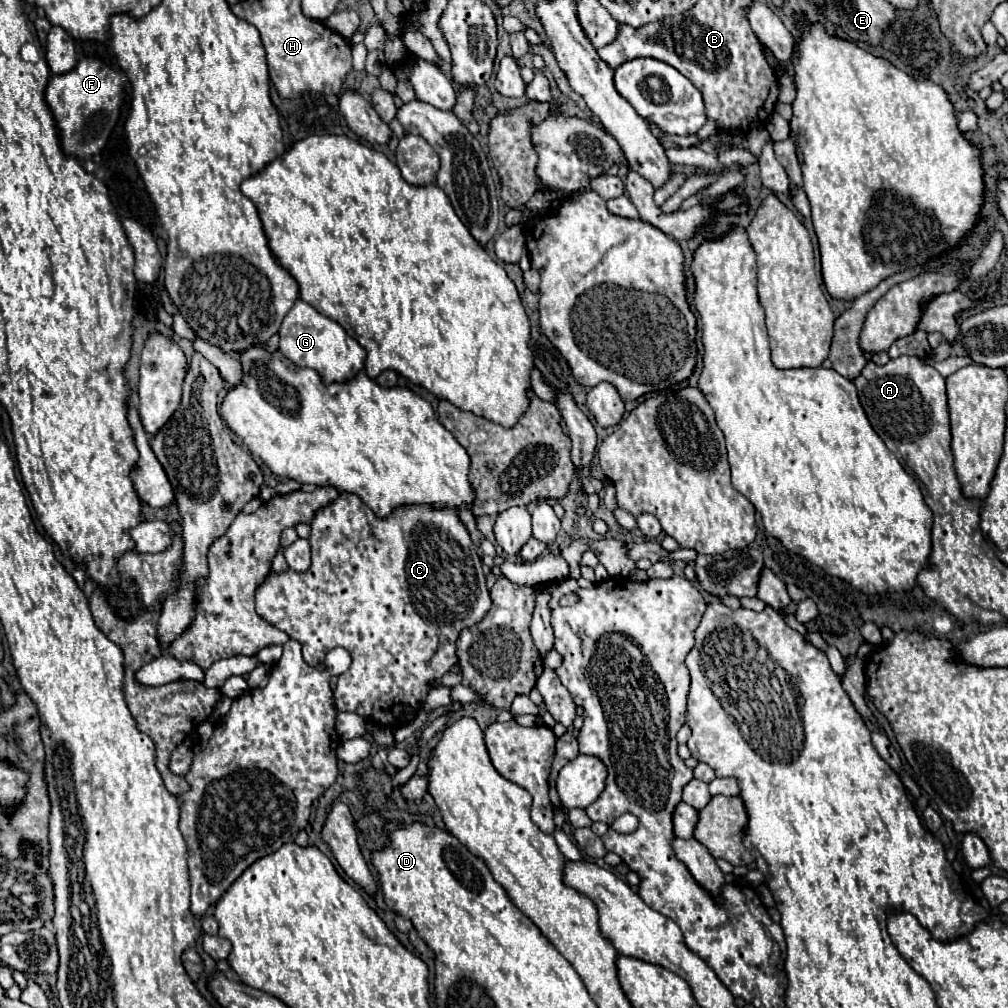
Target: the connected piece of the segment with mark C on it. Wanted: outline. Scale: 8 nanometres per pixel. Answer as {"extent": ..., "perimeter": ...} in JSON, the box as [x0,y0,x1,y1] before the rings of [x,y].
{"extent":[256,491,490,727],"perimeter":[[[342,491],[330,505],[318,509],[312,521],[312,535],[310,535],[310,545],[312,545],[312,565],[304,573],[294,573],[294,571],[284,571],[284,573],[270,573],[266,581],[258,587],[256,591],[256,611],[260,617],[264,617],[268,623],[274,627],[282,629],[288,633],[292,639],[300,641],[302,645],[302,655],[308,665],[318,665],[322,657],[334,647],[344,647],[352,655],[352,665],[346,673],[342,673],[336,681],[334,689],[334,701],[338,711],[352,711],[362,717],[372,719],[376,725],[386,725],[386,727],[398,727],[402,721],[402,713],[416,713],[422,709],[422,699],[424,695],[432,689],[430,681],[440,679],[444,673],[450,671],[452,665],[456,665],[456,639],[464,627],[476,625],[490,609],[490,593],[486,589],[486,579],[482,573],[482,561],[476,553],[476,545],[470,539],[470,533],[466,531],[464,523],[460,521],[458,513],[452,509],[430,509],[430,505],[400,505],[394,509],[394,513],[386,519],[378,519],[364,501],[354,495]]]}

